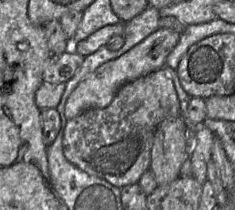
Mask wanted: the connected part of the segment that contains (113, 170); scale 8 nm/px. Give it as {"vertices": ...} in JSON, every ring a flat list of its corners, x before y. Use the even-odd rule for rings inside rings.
{"vertices":[[163,68,158,69,124,84,107,107,89,109,68,120,63,131,63,154,83,172,102,178,118,188,138,183,142,174,150,168,151,148,157,128,164,120,177,117,182,117,182,113,174,82]]}

